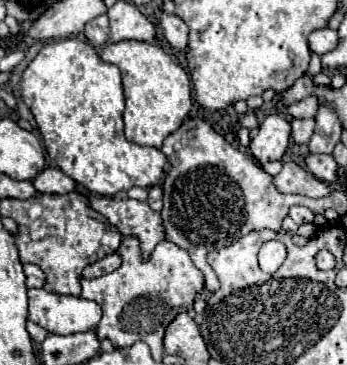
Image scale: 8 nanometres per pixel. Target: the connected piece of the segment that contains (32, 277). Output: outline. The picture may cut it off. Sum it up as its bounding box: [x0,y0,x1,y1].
[24,264,46,288]

